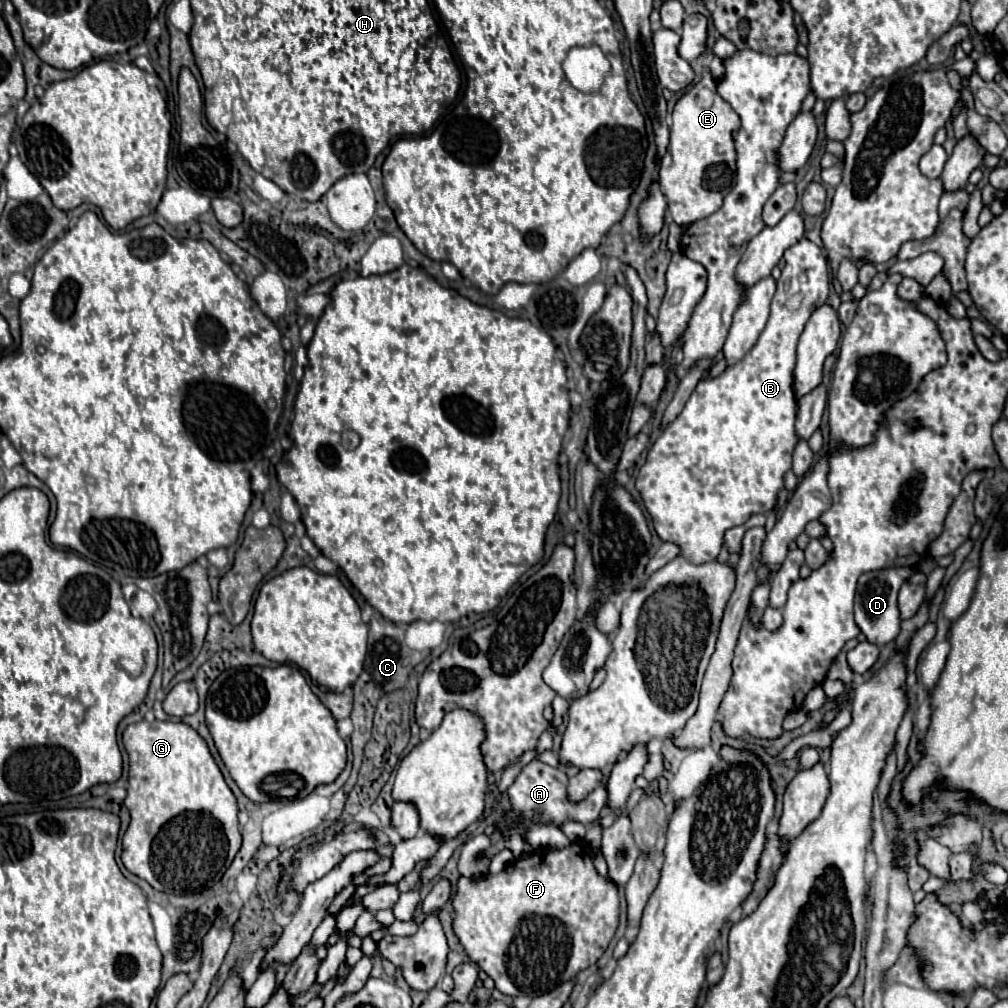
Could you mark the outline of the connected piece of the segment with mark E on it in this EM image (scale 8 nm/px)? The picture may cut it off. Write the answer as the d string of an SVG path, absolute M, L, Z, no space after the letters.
M708 69L702 80L686 92L674 106L668 152L660 166L660 190L666 196L668 212L678 226L688 226L718 212L736 176L736 132L740 118L716 92L716 82Z

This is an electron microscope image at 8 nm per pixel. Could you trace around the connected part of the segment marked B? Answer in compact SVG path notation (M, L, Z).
M808 238L790 246L784 252L784 260L786 264L782 268L782 278L778 280L778 292L772 300L768 324L754 348L740 362L728 366L720 376L698 382L684 410L662 430L650 448L646 464L636 478L636 488L654 520L658 536L664 542L678 544L682 556L690 558L690 562L716 560L726 530L742 526L754 514L768 514L776 502L778 490L784 486L784 474L792 468L792 452L798 442L794 432L796 404L792 390L796 344L812 312L828 302L830 270L822 248Z

